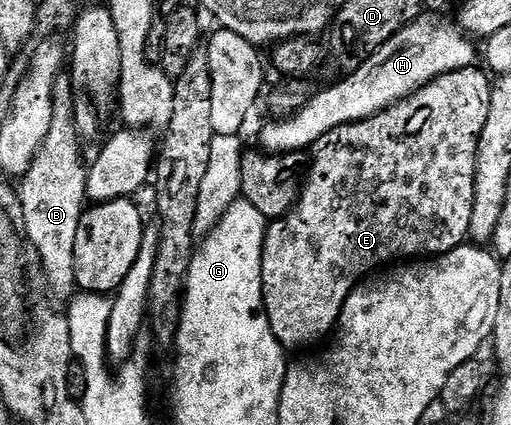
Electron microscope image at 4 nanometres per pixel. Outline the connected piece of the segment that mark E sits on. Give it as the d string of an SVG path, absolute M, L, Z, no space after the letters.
M477 68L460 69L454 73L436 77L431 83L424 85L418 93L413 93L407 99L395 103L390 109L376 113L375 116L368 117L366 121L356 121L350 125L335 127L311 146L309 176L305 178L305 184L301 187L301 195L286 217L274 220L266 228L261 260L265 314L269 317L272 334L287 351L313 345L325 335L327 337L336 328L343 303L349 298L350 291L362 278L402 259L428 259L466 244L471 227L471 207L475 199L477 138L481 136L483 127L487 127L487 111L491 107L491 95L495 88L494 82L492 80L489 82L490 74L484 68L481 68L482 70Z

